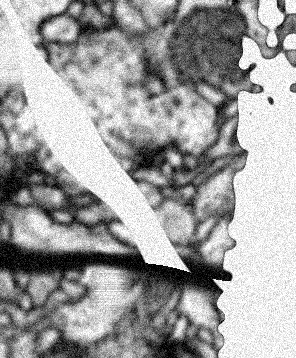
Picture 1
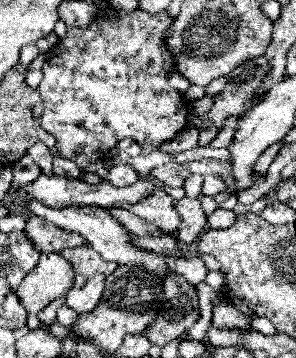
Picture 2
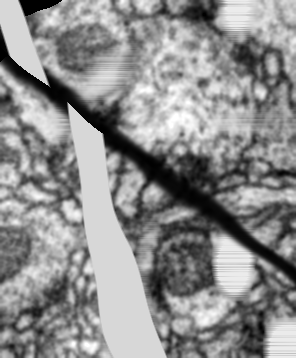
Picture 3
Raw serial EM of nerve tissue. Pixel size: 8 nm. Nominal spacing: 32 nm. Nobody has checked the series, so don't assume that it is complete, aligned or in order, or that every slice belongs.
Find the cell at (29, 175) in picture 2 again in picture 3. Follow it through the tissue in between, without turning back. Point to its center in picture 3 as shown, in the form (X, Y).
(272, 182)

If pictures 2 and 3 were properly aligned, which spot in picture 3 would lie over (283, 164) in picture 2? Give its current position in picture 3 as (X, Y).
(14, 151)

